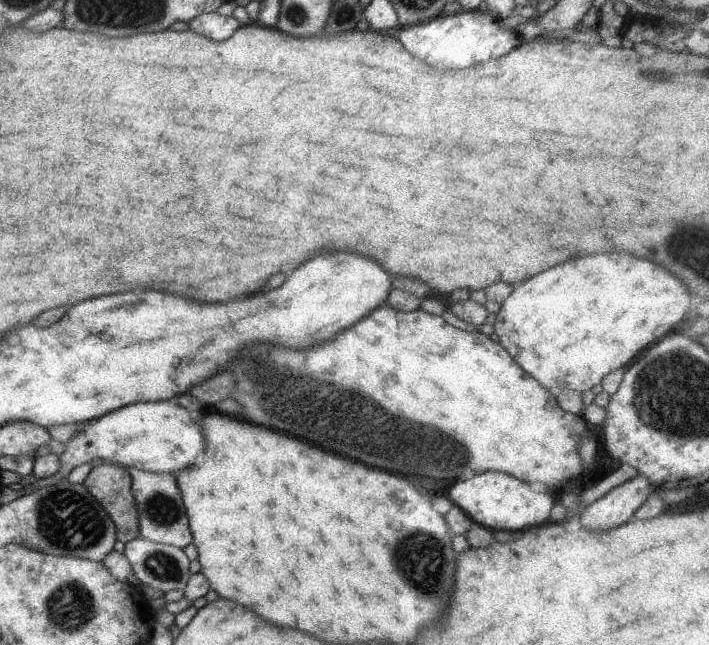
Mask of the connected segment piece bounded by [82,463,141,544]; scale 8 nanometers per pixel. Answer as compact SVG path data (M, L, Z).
M102 463L90 470L82 484L100 502L114 521L117 528L117 540L126 544L128 541L141 536L136 500L132 496L132 477L126 468Z

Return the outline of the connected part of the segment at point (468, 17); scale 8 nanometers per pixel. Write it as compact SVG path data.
M478 9L453 15L438 15L422 23L400 27L398 40L410 54L418 56L430 66L444 66L444 70L462 70L500 58L522 43L512 28L500 26L490 13Z

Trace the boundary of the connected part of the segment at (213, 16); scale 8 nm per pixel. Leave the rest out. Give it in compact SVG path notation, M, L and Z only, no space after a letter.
M218 11L198 14L194 20L188 22L188 26L193 32L214 38L214 40L230 38L241 25L241 22L234 17L221 15Z

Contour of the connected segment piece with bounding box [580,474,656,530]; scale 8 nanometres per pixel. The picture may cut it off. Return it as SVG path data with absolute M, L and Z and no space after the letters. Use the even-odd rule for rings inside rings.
M638 474L584 508L580 513L581 528L610 530L620 526L633 518L634 512L653 492L656 492L656 488L648 482L648 478Z

